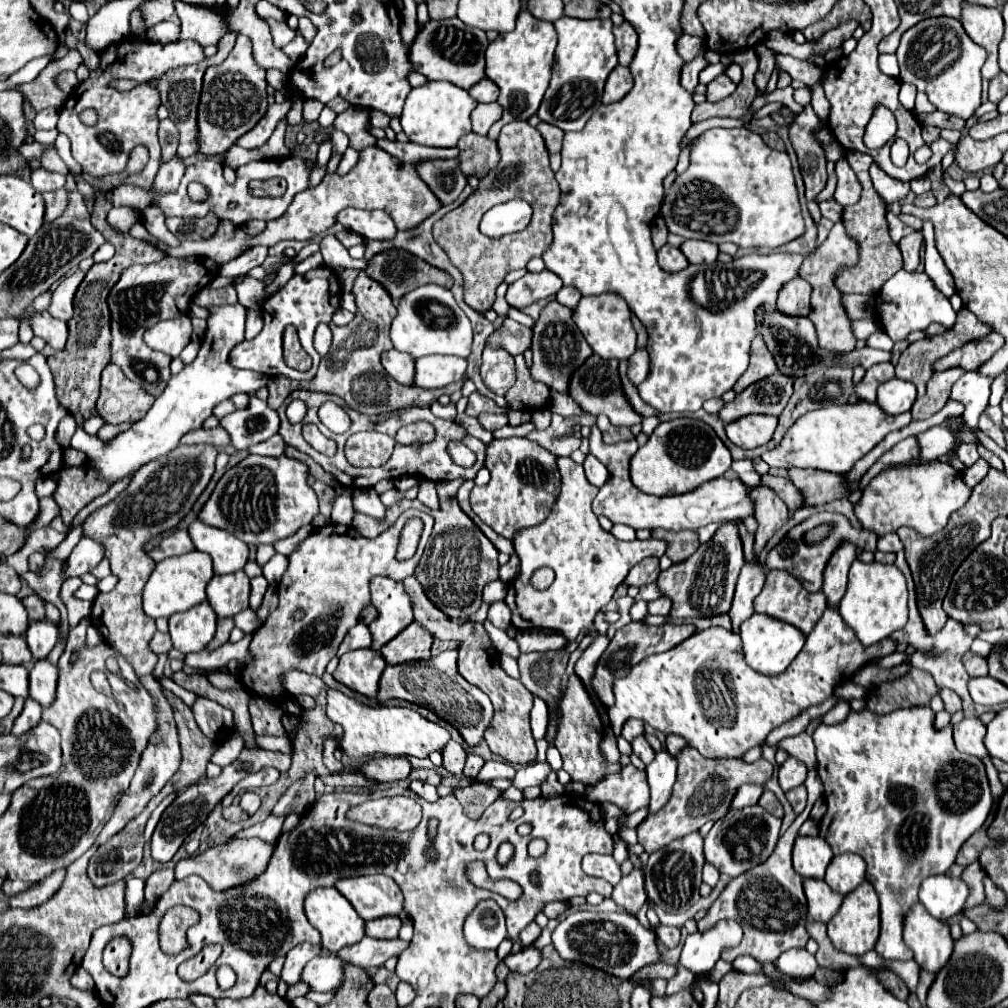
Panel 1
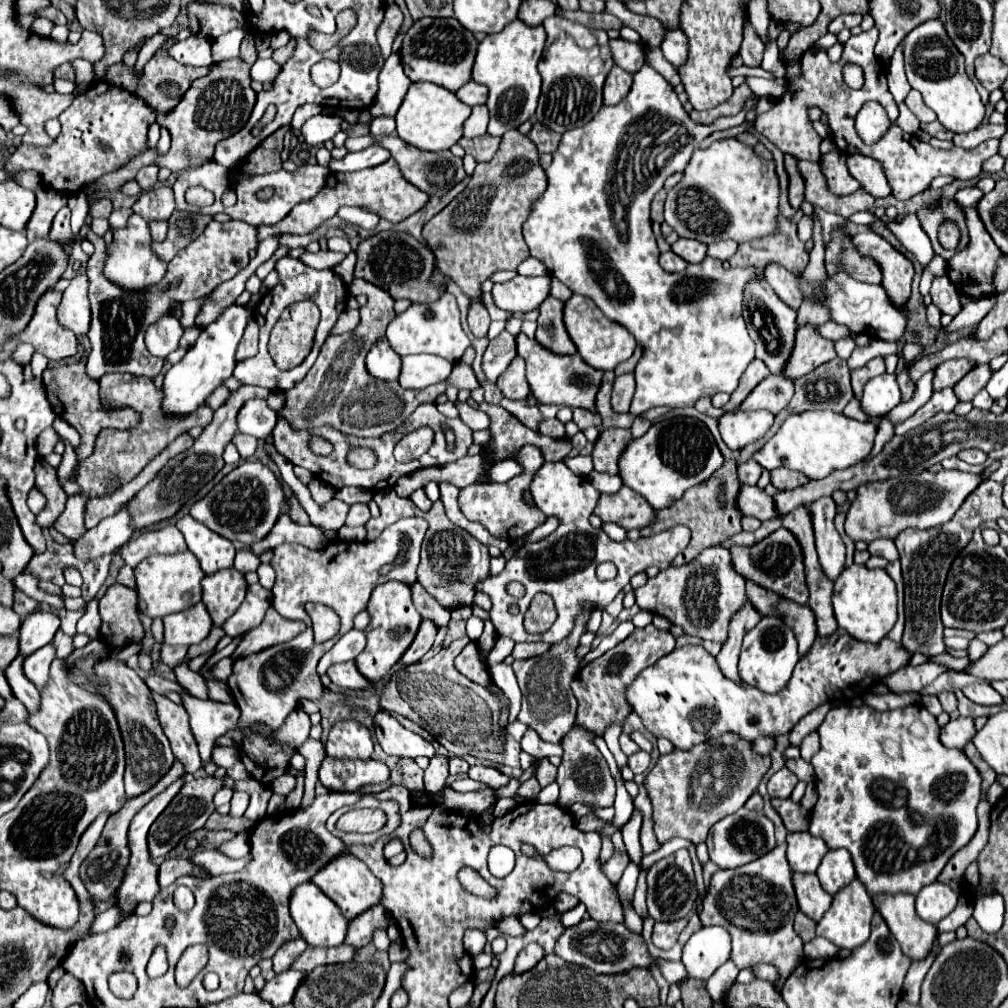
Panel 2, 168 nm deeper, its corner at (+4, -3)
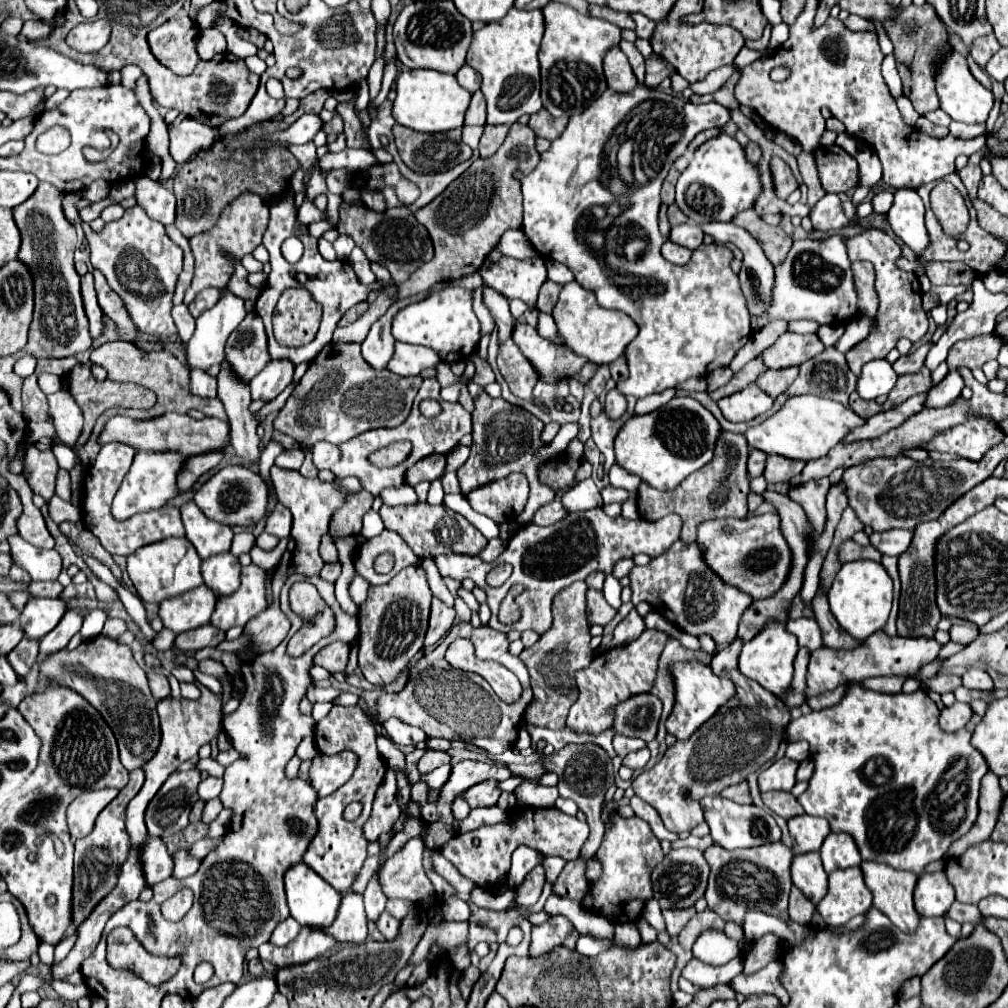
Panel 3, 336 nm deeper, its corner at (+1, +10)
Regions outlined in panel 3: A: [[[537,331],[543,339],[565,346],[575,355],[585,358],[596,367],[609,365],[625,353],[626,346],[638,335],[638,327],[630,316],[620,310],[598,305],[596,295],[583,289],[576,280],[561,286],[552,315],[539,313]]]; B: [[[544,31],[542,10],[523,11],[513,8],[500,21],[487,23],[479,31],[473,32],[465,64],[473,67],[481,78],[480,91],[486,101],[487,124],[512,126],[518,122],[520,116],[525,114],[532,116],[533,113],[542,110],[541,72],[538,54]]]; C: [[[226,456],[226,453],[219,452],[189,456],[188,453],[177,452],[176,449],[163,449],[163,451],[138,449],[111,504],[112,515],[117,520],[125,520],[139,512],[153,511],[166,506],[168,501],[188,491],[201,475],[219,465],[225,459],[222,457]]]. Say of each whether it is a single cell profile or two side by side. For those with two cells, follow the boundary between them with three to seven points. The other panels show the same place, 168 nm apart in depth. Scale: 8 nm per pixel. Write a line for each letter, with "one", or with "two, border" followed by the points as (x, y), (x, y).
A: two, border (552, 315), (554, 326), (563, 343)
B: one
C: two, border (189, 456), (176, 481), (183, 491)

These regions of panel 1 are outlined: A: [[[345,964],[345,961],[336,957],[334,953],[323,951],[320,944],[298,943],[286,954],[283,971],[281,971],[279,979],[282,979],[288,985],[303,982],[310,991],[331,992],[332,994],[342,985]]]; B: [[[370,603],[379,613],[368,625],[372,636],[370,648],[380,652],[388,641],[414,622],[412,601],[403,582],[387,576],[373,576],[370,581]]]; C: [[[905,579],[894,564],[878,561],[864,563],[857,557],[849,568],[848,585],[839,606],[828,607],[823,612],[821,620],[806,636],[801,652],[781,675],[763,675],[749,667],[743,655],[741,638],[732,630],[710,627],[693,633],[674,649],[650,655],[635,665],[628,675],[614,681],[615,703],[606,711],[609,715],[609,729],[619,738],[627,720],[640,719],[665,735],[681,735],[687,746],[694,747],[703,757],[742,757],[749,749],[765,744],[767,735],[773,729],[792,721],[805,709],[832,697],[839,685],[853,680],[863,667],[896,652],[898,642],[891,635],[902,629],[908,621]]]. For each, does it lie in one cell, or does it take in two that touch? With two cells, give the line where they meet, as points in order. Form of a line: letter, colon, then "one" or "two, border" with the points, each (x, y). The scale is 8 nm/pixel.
A: two, border (323, 951), (311, 958), (302, 967), (299, 976), (300, 981)
B: one
C: two, border (836, 607), (842, 620), (866, 646), (886, 636), (890, 636)

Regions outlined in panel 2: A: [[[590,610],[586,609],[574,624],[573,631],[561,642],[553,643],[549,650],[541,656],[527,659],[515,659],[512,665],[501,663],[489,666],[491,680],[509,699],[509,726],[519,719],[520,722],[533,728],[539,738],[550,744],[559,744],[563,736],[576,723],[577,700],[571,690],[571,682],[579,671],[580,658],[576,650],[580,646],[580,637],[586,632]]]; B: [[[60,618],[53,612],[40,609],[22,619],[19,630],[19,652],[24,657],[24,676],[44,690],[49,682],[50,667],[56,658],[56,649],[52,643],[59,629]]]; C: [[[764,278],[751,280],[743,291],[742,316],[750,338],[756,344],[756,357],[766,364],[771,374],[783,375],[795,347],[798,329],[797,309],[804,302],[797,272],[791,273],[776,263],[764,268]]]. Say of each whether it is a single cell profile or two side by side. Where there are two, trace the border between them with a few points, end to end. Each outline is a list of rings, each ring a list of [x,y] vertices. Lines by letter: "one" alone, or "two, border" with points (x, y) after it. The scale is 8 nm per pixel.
A: two, border (511, 665), (521, 693), (517, 719)
B: two, border (51, 643), (39, 647), (24, 657)
C: two, border (763, 279), (774, 293), (795, 311)

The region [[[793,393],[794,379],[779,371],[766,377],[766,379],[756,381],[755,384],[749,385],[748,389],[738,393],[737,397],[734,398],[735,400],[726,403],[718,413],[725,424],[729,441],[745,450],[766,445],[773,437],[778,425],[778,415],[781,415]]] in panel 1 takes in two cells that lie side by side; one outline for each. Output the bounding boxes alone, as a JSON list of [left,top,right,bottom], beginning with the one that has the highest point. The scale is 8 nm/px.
[[718,371,794,424],[725,414,778,450]]

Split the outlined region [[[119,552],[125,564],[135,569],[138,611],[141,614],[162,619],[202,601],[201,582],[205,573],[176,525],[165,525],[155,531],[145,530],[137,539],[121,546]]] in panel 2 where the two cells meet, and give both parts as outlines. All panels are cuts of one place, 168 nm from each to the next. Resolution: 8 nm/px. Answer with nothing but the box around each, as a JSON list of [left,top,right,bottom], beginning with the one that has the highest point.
[[119,525,187,569],[135,549,205,619]]

